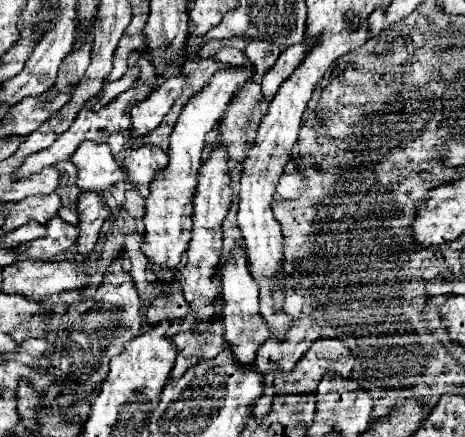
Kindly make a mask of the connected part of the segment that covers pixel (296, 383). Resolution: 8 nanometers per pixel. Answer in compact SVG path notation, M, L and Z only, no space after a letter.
M319 339L311 345L307 355L299 359L291 375L275 375L275 395L315 393L319 381L327 375L337 373L339 377L349 377L353 361L341 339Z

